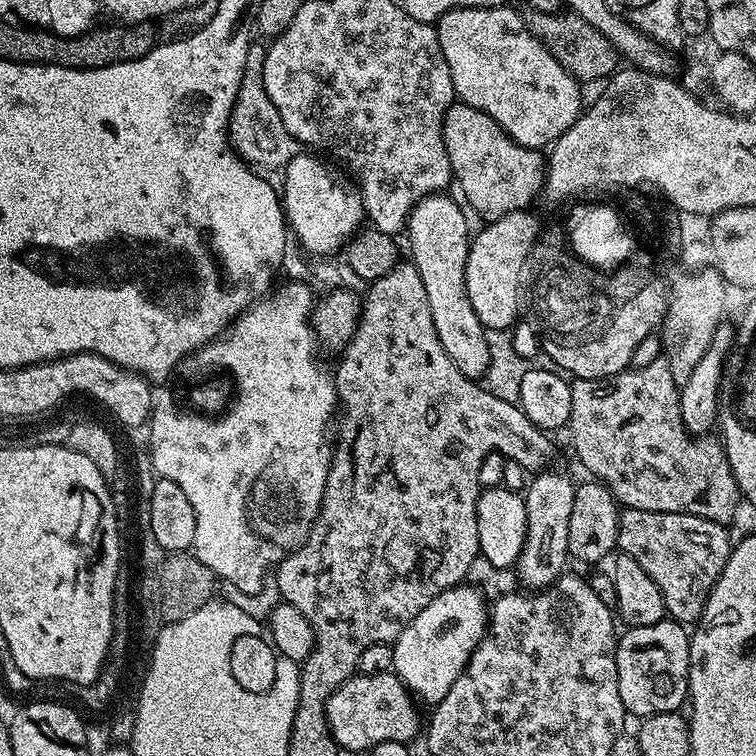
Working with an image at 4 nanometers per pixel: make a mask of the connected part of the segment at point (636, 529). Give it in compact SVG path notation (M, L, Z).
M624 508L618 522L618 548L654 578L658 590L662 590L665 613L678 624L692 626L703 614L712 588L733 550L728 531L725 525L694 514Z

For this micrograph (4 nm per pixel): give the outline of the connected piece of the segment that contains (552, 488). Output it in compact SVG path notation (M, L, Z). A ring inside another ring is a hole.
M552 471L537 473L529 481L524 492L527 516L526 542L514 568L515 571L518 570L519 580L523 582L521 585L529 591L540 591L552 585L565 573L564 566L569 559L570 515L576 493L575 483L564 473Z

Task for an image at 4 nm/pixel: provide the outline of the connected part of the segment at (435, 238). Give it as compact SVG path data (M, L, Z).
M447 194L422 198L408 215L406 237L412 251L411 263L422 274L422 286L426 286L426 298L430 314L434 318L434 330L442 341L442 350L450 354L450 362L466 374L468 380L483 381L490 366L490 346L484 323L474 314L470 298L466 294L466 258L470 233L462 210Z

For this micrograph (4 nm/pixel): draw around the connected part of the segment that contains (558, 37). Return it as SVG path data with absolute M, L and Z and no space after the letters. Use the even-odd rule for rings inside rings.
M528 8L523 13L524 24L530 30L530 34L534 38L538 38L538 42L542 42L546 46L546 50L550 50L550 54L554 54L554 58L567 70L577 82L585 82L584 80L600 80L607 81L608 77L618 68L618 57L614 46L605 38L598 30L594 30L594 26L590 26L590 22L586 22L581 16L573 16L571 14L557 14L555 12L539 12L533 8Z

